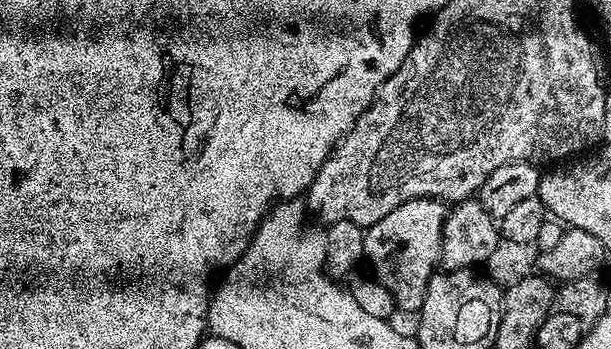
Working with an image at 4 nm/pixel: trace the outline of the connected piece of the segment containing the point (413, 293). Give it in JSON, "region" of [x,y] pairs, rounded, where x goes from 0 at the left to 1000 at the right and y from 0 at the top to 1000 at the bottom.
{"region":[[[678,567],[643,596],[637,619],[624,619],[617,642],[599,650],[594,676],[599,748],[607,748],[620,794],[619,817],[642,840],[655,891],[682,894],[692,880],[699,817],[722,751],[718,725],[732,607],[733,593],[717,567]]]}

